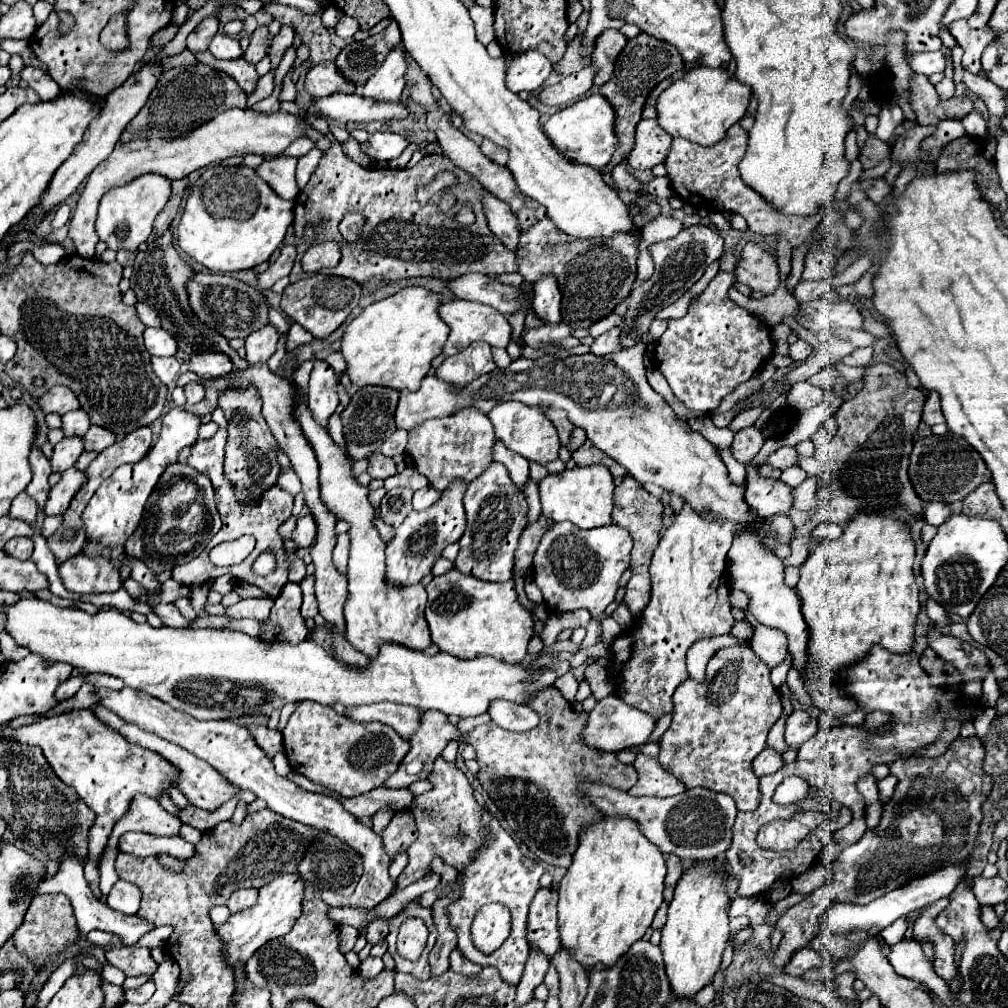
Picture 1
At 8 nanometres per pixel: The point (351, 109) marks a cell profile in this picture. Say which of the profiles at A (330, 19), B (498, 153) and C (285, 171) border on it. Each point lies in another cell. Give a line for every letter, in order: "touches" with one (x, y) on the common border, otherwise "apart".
A: apart
B: apart
C: apart

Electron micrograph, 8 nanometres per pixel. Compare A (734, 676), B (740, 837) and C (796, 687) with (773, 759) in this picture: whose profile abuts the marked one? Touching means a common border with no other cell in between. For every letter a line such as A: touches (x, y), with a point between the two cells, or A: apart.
A: touches (752, 761)
B: touches (772, 773)
C: apart

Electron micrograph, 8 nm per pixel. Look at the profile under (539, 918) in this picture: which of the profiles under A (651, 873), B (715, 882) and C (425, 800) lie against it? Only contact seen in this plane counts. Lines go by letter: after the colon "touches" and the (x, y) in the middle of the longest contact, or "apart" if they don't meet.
A: touches (556, 917)
B: apart
C: touches (526, 919)

